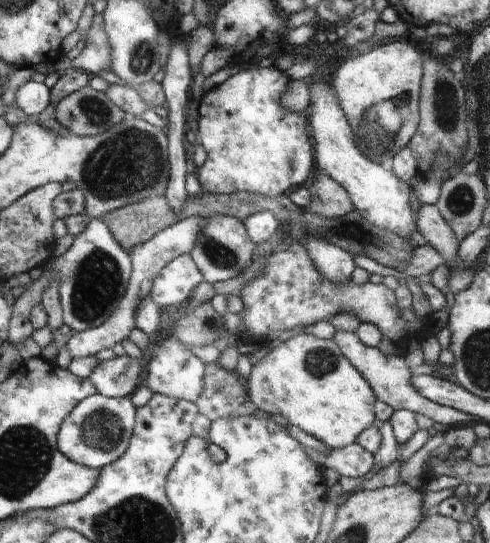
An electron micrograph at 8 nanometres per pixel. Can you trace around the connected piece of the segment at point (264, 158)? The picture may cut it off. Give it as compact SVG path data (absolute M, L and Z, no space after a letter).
M276 65L257 70L241 69L225 82L202 94L198 101L197 142L204 146L206 161L196 169L197 179L202 190L208 195L244 194L252 192L268 197L278 197L294 186L300 186L308 180L314 168L312 144L308 142L308 120L304 113L286 110L281 103L282 94L289 88L286 78Z

